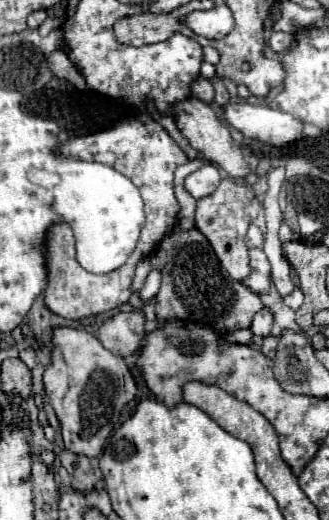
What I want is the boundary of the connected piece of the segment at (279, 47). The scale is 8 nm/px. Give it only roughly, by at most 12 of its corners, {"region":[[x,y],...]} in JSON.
{"region":[[275,32],[269,38],[273,52],[285,52],[291,46],[289,32]]}

